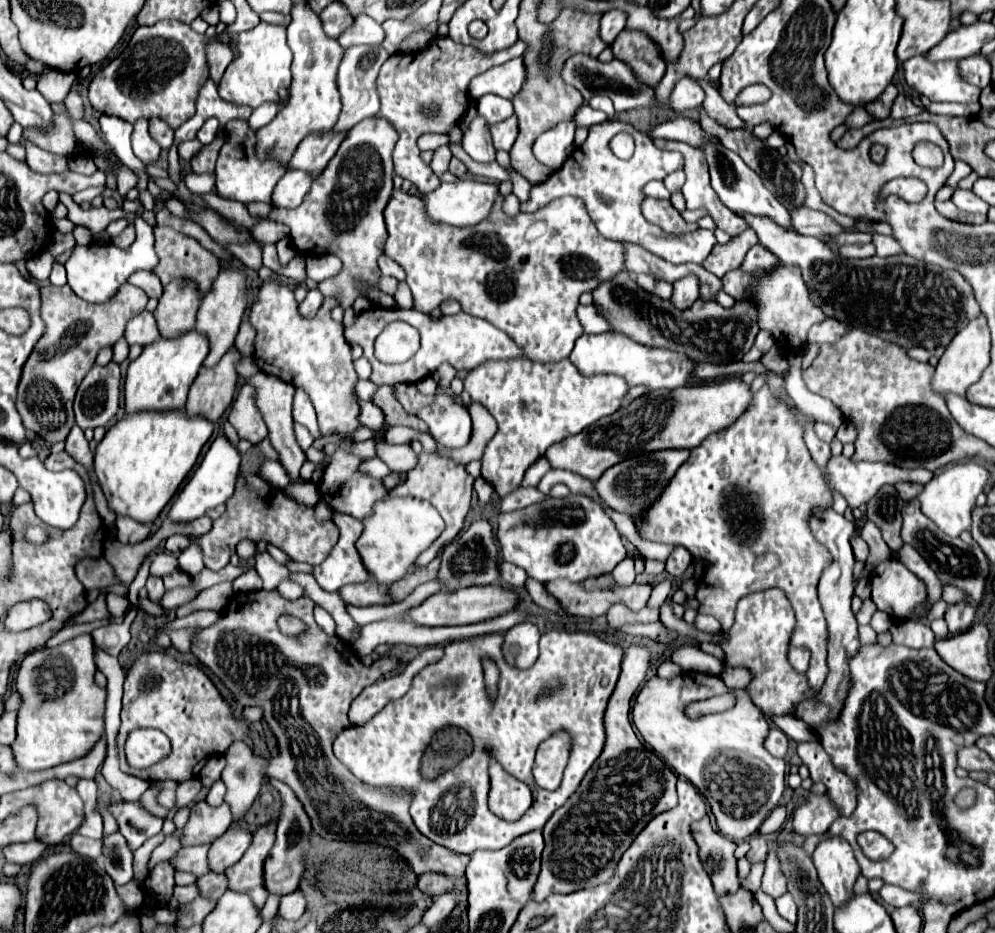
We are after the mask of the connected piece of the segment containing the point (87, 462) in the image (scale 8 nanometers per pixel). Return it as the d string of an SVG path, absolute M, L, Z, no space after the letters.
M74 426L66 438L66 448L64 448L76 462L84 464L88 470L92 470L92 464L94 464L94 458L92 458L92 452L90 452L90 446L88 446L88 440L84 438L84 432Z

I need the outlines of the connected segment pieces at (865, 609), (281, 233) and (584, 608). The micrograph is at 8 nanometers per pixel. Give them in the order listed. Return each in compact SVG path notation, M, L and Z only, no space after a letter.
M868 598L868 600L864 600L862 602L862 608L860 608L860 612L856 614L856 620L858 620L858 624L864 624L864 622L870 622L870 618L872 618L872 614L876 612L876 606L872 604L872 600Z
M262 220L260 222L260 234L254 234L256 240L268 244L268 242L278 242L280 238L288 236L288 226L272 220Z
M606 572L604 576L596 576L592 580L584 580L584 582L570 582L570 580L552 580L548 584L544 584L546 592L562 606L564 614L568 616L574 616L574 618L586 618L586 620L594 620L594 618L600 618L608 612L608 608L612 604L624 604L628 608L632 608L634 612L644 608L648 598L650 598L650 592L652 592L652 586L650 584L630 584L630 586L618 586L612 578L610 572Z

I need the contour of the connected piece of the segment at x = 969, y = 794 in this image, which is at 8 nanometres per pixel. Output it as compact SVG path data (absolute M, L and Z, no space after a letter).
M964 788L956 796L956 804L960 804L960 808L970 808L974 802L976 802L976 792L972 788Z

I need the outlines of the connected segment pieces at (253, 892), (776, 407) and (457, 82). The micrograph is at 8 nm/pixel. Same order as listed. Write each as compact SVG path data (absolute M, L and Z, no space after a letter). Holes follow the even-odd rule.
M274 824L260 826L254 832L252 844L242 856L242 860L224 872L228 876L228 890L252 896L252 902L258 908L262 908L268 898L268 892L264 888L264 860L270 854L270 848L274 846L274 832Z
M760 388L754 396L752 396L752 408L748 408L748 412L744 412L744 416L740 416L740 420L736 420L736 424L724 428L724 432L716 432L712 436L708 436L708 440L704 440L704 444L696 446L690 450L690 456L688 460L678 468L676 476L668 482L668 488L664 488L664 492L660 494L660 500L656 504L652 504L652 508L648 508L648 512L644 512L644 520L640 520L640 524L636 524L638 528L638 534L644 538L644 540L652 540L652 542L664 542L664 544L676 544L676 546L684 546L686 550L690 550L692 556L698 556L698 558L704 558L708 560L712 566L704 572L702 580L698 582L698 592L696 592L696 598L700 602L700 608L698 612L700 614L712 614L720 624L722 624L722 630L728 632L728 628L732 628L734 624L734 610L736 610L736 604L740 598L752 594L752 592L758 592L758 590L768 590L768 588L780 588L792 608L794 608L794 614L796 614L796 626L794 626L794 632L792 632L792 638L790 638L790 644L792 646L802 646L802 648L808 648L810 650L810 668L808 668L808 684L814 692L820 692L824 680L826 680L826 674L828 674L828 666L826 666L826 644L828 644L828 628L826 628L826 618L822 614L822 606L818 602L818 580L820 580L820 572L830 564L830 554L828 550L812 536L810 528L808 528L808 520L810 516L814 514L814 508L828 508L832 502L834 502L834 494L832 492L838 492L846 498L848 506L850 508L860 508L862 504L870 501L870 498L884 486L884 484L896 484L896 482L918 482L918 484L926 484L928 480L932 480L932 472L928 472L926 468L914 468L914 470L906 470L906 468L896 468L894 464L884 464L884 462L852 462L844 456L836 456L836 458L830 458L824 472L816 466L816 462L812 460L806 444L804 444L804 430L802 426L798 424L798 420L794 418L794 414L784 406L784 402L780 402L768 388Z
M436 38L424 52L410 54L410 56L408 54L390 56L380 68L380 76L376 78L376 90L380 92L380 104L382 104L378 114L390 120L400 136L394 148L394 172L404 180L410 180L418 188L418 192L422 194L434 192L440 186L440 180L432 172L432 168L422 162L420 150L416 146L416 138L424 132L446 134L452 126L456 126L470 104L470 96L468 96L470 80L490 70L492 66L522 56L524 50L526 44L522 44L522 40L516 40L512 48L504 48L492 54L482 54L478 48L456 44L450 38ZM428 104L440 106L440 112L434 118L426 118L422 114L422 108Z

